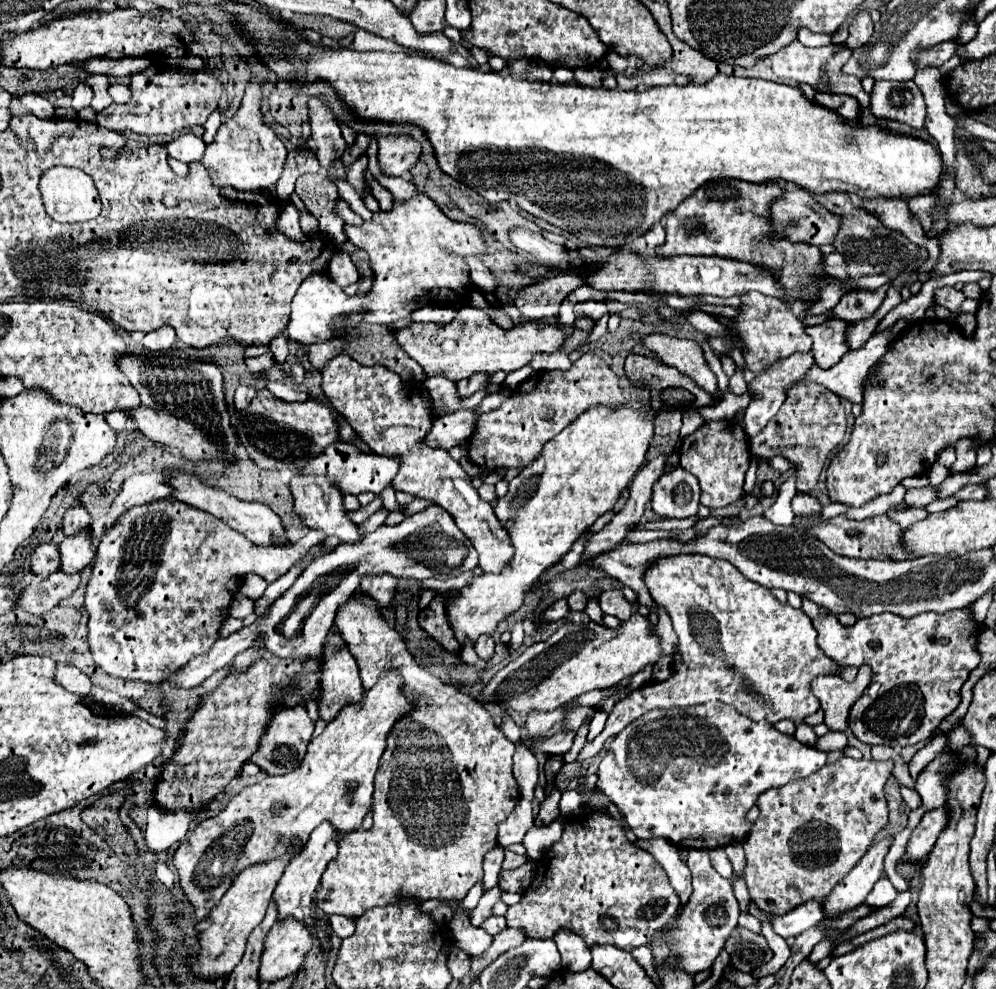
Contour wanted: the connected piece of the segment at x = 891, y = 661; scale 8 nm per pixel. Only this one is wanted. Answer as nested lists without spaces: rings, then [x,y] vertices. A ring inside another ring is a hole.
[[[802,600],[804,606],[802,610],[812,618],[812,624],[814,628],[818,630],[818,646],[822,648],[822,652],[826,656],[830,656],[836,664],[840,666],[862,666],[862,664],[868,664],[872,668],[872,682],[870,686],[864,690],[864,694],[854,702],[854,706],[850,708],[850,716],[848,716],[848,728],[852,730],[852,734],[864,742],[864,744],[886,744],[894,750],[898,750],[898,746],[910,746],[910,744],[916,744],[916,742],[922,742],[922,740],[928,740],[932,736],[932,732],[938,728],[938,724],[956,710],[956,706],[960,704],[960,688],[962,684],[966,682],[968,674],[980,664],[980,654],[976,652],[976,636],[980,632],[980,626],[970,618],[970,610],[960,610],[960,612],[948,612],[948,614],[928,614],[924,612],[924,616],[914,616],[912,620],[900,620],[900,616],[888,616],[888,614],[880,614],[880,616],[872,616],[872,618],[862,618],[862,620],[856,620],[856,624],[852,626],[842,626],[838,622],[838,618],[834,614],[828,614],[828,612],[822,612],[820,606],[808,602],[808,600]]]

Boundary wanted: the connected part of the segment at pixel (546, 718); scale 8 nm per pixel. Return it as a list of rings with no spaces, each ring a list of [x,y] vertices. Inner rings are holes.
[[[560,708],[552,710],[552,712],[534,712],[530,710],[528,720],[526,720],[526,732],[530,736],[542,736],[546,734],[554,724],[564,720],[564,712]]]

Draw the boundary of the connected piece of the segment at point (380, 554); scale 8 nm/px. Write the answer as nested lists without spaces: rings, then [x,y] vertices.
[[[428,506],[426,510],[404,518],[398,526],[380,526],[378,530],[366,534],[356,544],[340,544],[330,554],[314,560],[304,568],[298,580],[278,598],[264,618],[256,618],[250,626],[244,626],[230,638],[220,638],[206,654],[196,656],[196,660],[188,662],[176,674],[172,674],[166,682],[154,684],[156,690],[168,688],[194,688],[210,678],[216,670],[232,664],[234,656],[248,648],[262,648],[274,652],[280,658],[304,658],[304,656],[320,656],[326,634],[334,626],[336,612],[340,604],[348,602],[360,586],[362,576],[380,576],[392,574],[394,578],[440,578],[448,580],[456,576],[456,570],[466,572],[478,566],[478,556],[468,538],[456,528],[456,522],[444,508]]]

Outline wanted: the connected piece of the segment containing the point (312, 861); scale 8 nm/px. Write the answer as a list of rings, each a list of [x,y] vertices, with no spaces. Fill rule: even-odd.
[[[320,824],[320,828],[316,828],[316,832],[310,834],[308,846],[292,856],[292,860],[286,864],[282,878],[278,880],[278,886],[274,890],[272,900],[276,902],[278,908],[278,922],[284,918],[294,918],[298,922],[306,920],[306,908],[312,906],[312,896],[320,886],[320,876],[324,874],[324,868],[328,866],[328,862],[336,856],[336,842],[342,836],[332,836],[332,826],[330,824]]]

